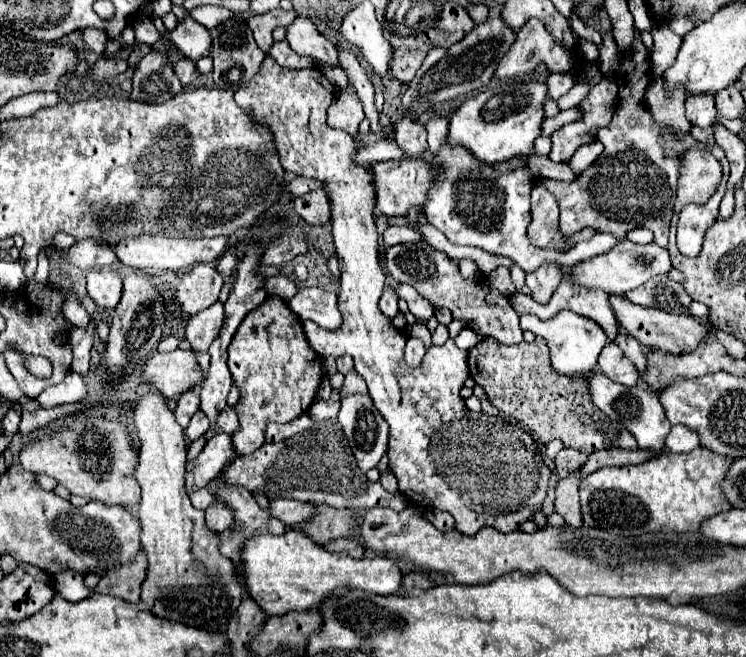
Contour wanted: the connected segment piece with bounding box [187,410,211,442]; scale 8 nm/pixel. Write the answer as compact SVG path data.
M197 410L197 414L191 418L191 424L187 426L187 440L189 442L193 442L193 440L197 440L203 432L207 432L209 430L209 420Z

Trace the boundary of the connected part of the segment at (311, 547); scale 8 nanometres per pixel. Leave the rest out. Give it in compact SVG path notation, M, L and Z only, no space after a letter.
M289 530L281 536L271 536L271 534L259 534L253 538L247 538L245 546L241 548L241 562L235 566L235 576L237 580L245 586L247 594L251 600L257 602L257 606L267 614L267 616L279 616L287 614L289 610L309 610L315 604L321 602L321 598L335 590L335 588L349 588L349 590L365 590L371 594L395 594L401 588L401 572L397 564L391 558L375 556L371 558L361 558L355 560L345 554L331 554L325 548L317 546L299 530Z

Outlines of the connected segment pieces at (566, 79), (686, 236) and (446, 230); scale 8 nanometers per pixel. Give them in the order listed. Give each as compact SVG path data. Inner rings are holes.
M567 72L567 74L549 74L545 82L549 86L549 98L557 100L557 98L565 96L573 88L575 76L571 72Z
M703 146L707 148L722 166L722 178L717 188L717 192L711 196L711 200L705 206L687 206L685 214L679 214L679 234L677 234L677 248L683 256L697 256L701 252L701 244L703 244L703 236L705 230L717 220L717 208L719 202L727 191L727 182L730 174L730 166L723 150L719 146Z
M447 140L439 152L433 154L435 184L427 192L423 212L427 222L441 230L449 242L461 246L475 246L489 254L503 254L511 258L523 272L535 272L541 264L555 262L557 250L535 248L527 240L527 224L531 222L529 196L535 184L527 168L517 168L507 174L493 172L493 166L479 164L467 148L451 148Z

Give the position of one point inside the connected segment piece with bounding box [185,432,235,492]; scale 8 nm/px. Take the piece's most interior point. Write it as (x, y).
(217, 451)

